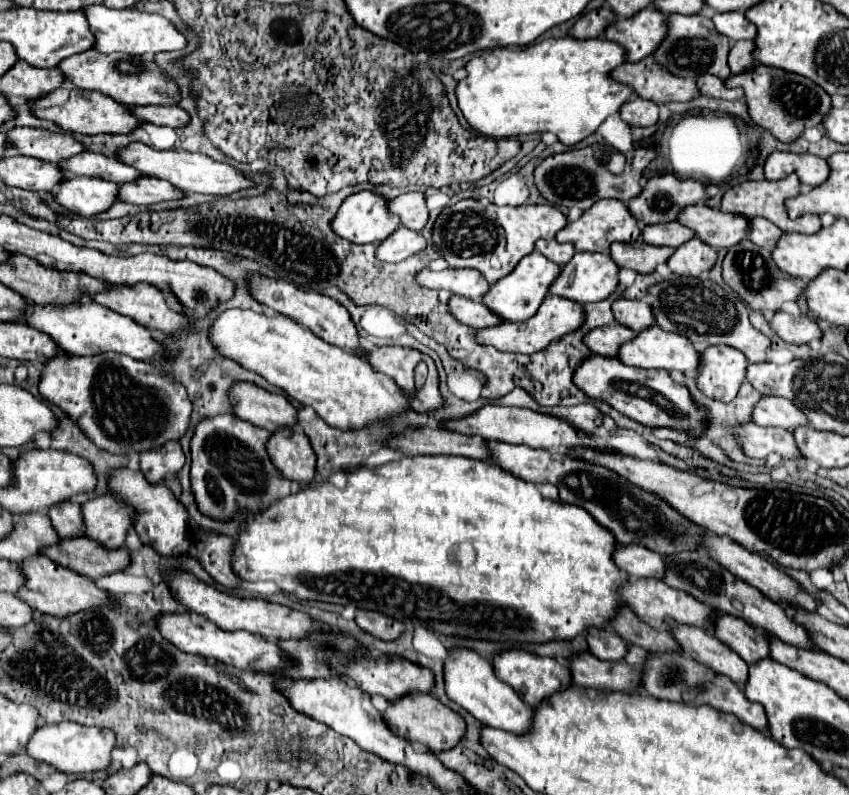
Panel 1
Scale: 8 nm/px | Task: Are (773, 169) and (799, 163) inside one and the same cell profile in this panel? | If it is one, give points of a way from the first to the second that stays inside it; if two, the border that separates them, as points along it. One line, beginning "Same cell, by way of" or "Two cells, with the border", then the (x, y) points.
Same cell, by way of (798, 162)

